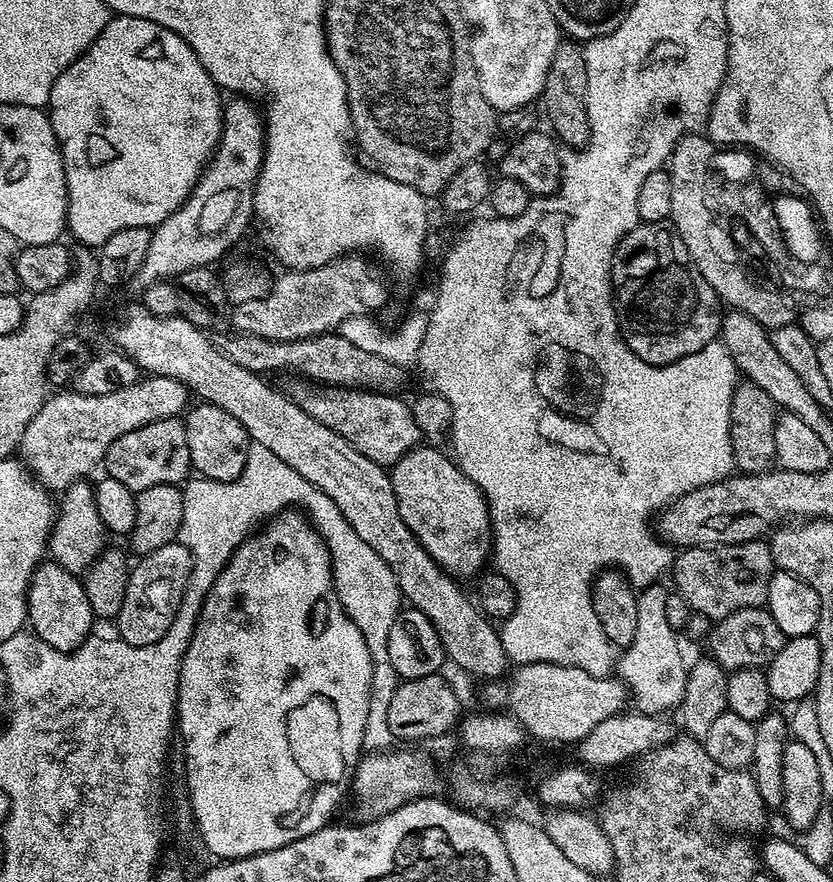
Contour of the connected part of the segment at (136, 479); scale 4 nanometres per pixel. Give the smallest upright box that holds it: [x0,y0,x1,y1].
[102,416,193,493]

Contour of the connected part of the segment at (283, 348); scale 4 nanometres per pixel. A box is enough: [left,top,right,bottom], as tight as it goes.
[214,330,406,394]

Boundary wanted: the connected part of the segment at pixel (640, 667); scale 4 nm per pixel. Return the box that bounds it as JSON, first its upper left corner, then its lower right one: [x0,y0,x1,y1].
[618,582,687,715]

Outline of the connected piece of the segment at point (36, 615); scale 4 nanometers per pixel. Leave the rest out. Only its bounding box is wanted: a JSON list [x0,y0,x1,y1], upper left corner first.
[27,562,94,652]

